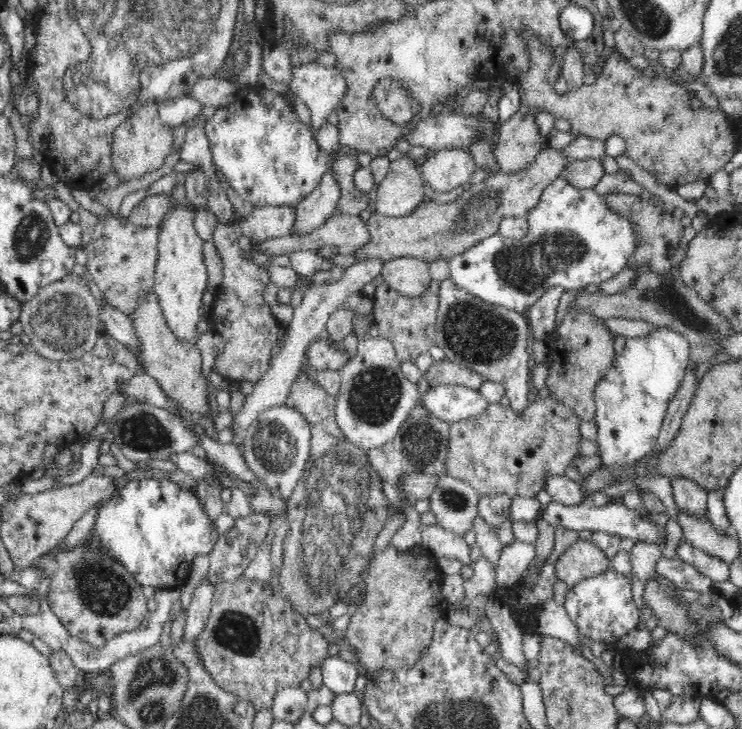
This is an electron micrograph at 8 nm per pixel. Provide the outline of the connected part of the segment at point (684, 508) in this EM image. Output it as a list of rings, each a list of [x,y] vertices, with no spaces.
[[[685,477],[671,478],[672,492],[675,503],[681,512],[692,517],[704,517],[706,511],[707,491]]]

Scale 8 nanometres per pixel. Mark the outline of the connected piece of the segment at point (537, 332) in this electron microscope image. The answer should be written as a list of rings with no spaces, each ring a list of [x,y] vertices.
[[[552,287],[527,311],[529,332],[532,332],[532,338],[544,340],[544,337],[555,326],[557,308],[564,289],[561,287]]]

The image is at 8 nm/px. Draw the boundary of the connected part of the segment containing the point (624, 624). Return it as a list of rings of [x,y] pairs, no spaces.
[[[612,567],[570,588],[563,607],[578,625],[578,634],[603,642],[605,648],[616,645],[617,640],[635,628],[639,622],[640,612],[632,599],[632,578],[630,575],[618,573]]]

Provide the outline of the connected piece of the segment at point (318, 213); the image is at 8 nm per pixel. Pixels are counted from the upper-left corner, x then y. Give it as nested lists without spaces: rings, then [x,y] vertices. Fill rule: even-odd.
[[[324,173],[313,191],[295,204],[296,223],[292,236],[306,236],[320,228],[336,211],[340,200],[340,183],[334,173]]]

